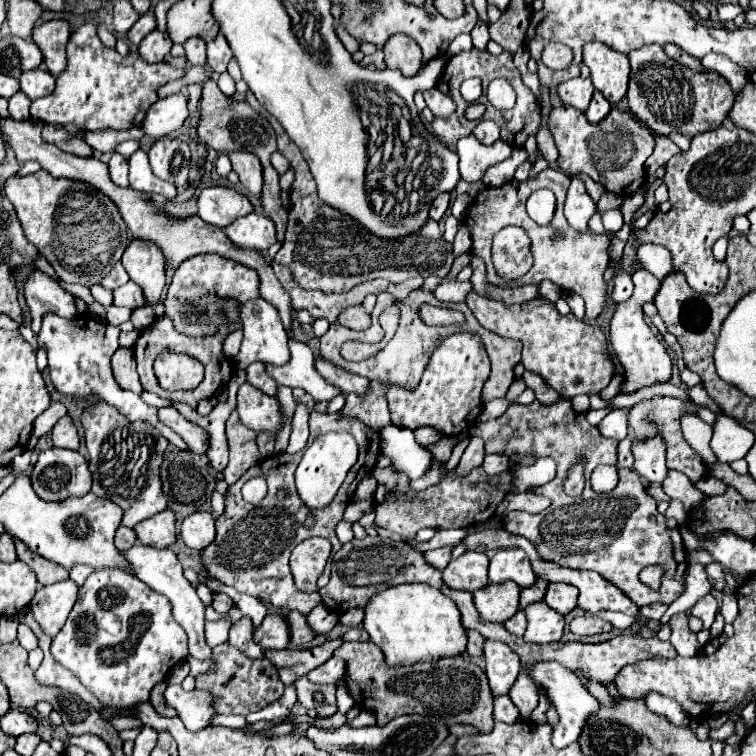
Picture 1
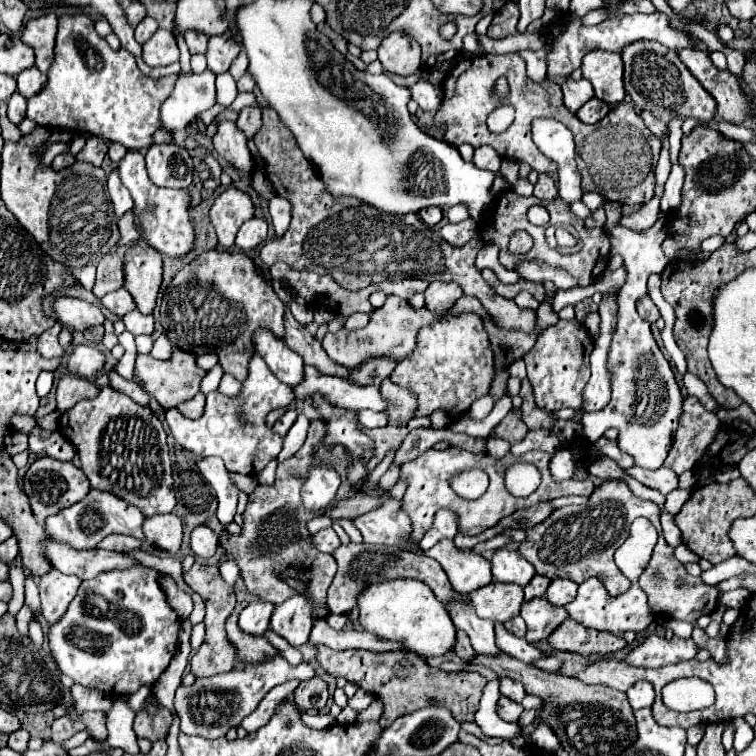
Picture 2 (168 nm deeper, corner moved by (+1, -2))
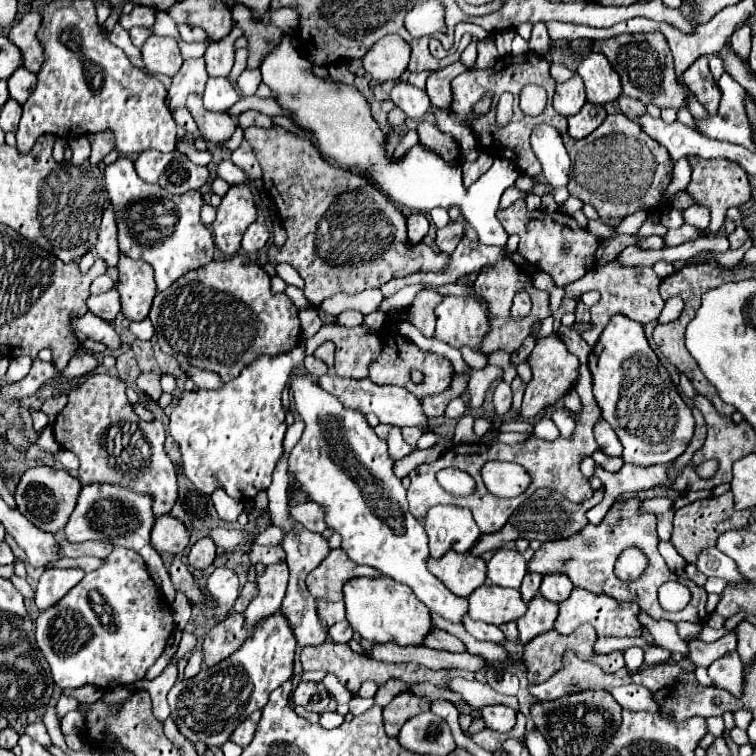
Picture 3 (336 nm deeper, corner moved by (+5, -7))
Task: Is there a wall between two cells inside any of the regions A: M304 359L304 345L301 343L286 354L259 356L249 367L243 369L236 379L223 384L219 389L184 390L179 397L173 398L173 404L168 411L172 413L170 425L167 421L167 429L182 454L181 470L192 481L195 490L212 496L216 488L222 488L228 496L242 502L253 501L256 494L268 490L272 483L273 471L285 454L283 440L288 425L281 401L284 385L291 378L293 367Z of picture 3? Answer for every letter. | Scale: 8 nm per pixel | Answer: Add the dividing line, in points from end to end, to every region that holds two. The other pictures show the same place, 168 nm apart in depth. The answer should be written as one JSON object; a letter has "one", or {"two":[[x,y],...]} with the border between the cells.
{"A":"one"}

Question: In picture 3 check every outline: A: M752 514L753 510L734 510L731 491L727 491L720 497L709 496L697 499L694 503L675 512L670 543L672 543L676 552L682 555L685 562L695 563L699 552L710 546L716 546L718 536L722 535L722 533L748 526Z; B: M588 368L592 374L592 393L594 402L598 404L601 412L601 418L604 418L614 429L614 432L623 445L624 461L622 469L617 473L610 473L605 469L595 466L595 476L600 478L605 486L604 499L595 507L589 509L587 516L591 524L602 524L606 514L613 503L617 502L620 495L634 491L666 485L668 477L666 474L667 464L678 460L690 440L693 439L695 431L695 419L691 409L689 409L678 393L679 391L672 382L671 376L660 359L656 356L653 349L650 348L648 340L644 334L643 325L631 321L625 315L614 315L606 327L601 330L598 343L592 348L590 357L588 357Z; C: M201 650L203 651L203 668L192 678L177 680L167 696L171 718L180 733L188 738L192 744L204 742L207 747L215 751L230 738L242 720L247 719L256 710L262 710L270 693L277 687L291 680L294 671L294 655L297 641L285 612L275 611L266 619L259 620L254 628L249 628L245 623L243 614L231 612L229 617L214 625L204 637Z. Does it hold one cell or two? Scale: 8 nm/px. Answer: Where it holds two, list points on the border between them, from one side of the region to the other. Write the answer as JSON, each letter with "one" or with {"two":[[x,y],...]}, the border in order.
{"A":"one","B":{"two":[[625,463],[630,462],[642,466],[660,463],[666,466]]},"C":{"two":[[251,628],[250,633],[234,652],[212,665],[204,665]]}}

